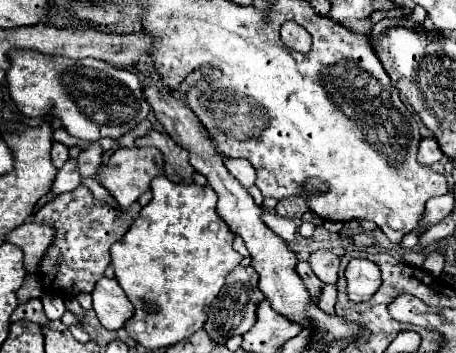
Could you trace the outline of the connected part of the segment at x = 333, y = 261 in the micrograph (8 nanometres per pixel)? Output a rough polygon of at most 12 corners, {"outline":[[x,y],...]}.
{"outline":[[329,250],[309,256],[313,272],[325,282],[337,282],[339,258]]}

